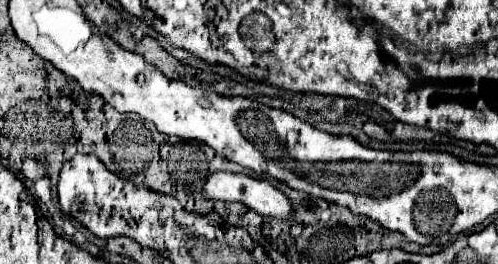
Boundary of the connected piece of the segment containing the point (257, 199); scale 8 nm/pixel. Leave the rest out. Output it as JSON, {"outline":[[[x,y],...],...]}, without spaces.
{"outline":[[[214,171],[202,185],[202,197],[208,201],[244,203],[260,215],[288,219],[292,205],[282,191],[264,179],[254,179],[244,173]]]}

